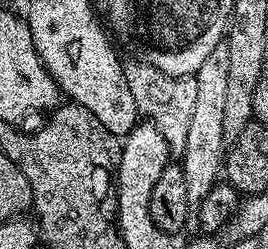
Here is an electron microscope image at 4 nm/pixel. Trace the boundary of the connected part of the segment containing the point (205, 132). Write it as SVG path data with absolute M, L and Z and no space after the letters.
M223 45L216 47L211 57L207 57L203 65L199 65L195 78L197 92L191 121L187 125L183 170L185 180L189 183L190 196L204 197L213 187L218 186L227 154L227 140L223 129L223 109L227 106L227 49Z

